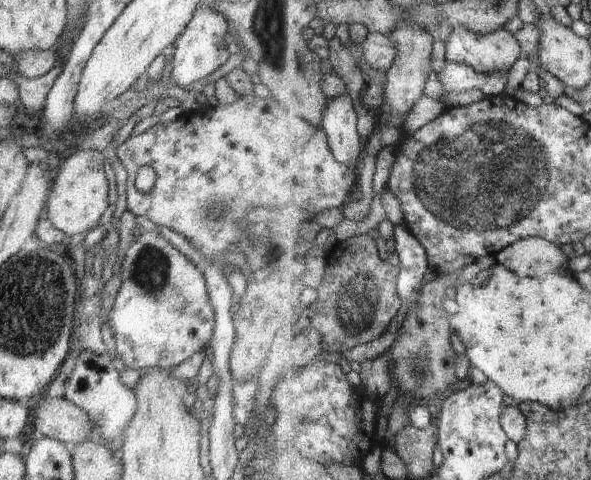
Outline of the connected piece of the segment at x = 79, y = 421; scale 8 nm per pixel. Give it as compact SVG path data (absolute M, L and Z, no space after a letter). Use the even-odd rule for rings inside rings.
M43 395L30 405L35 408L36 436L51 437L68 446L88 439L92 429L88 414L64 396Z

